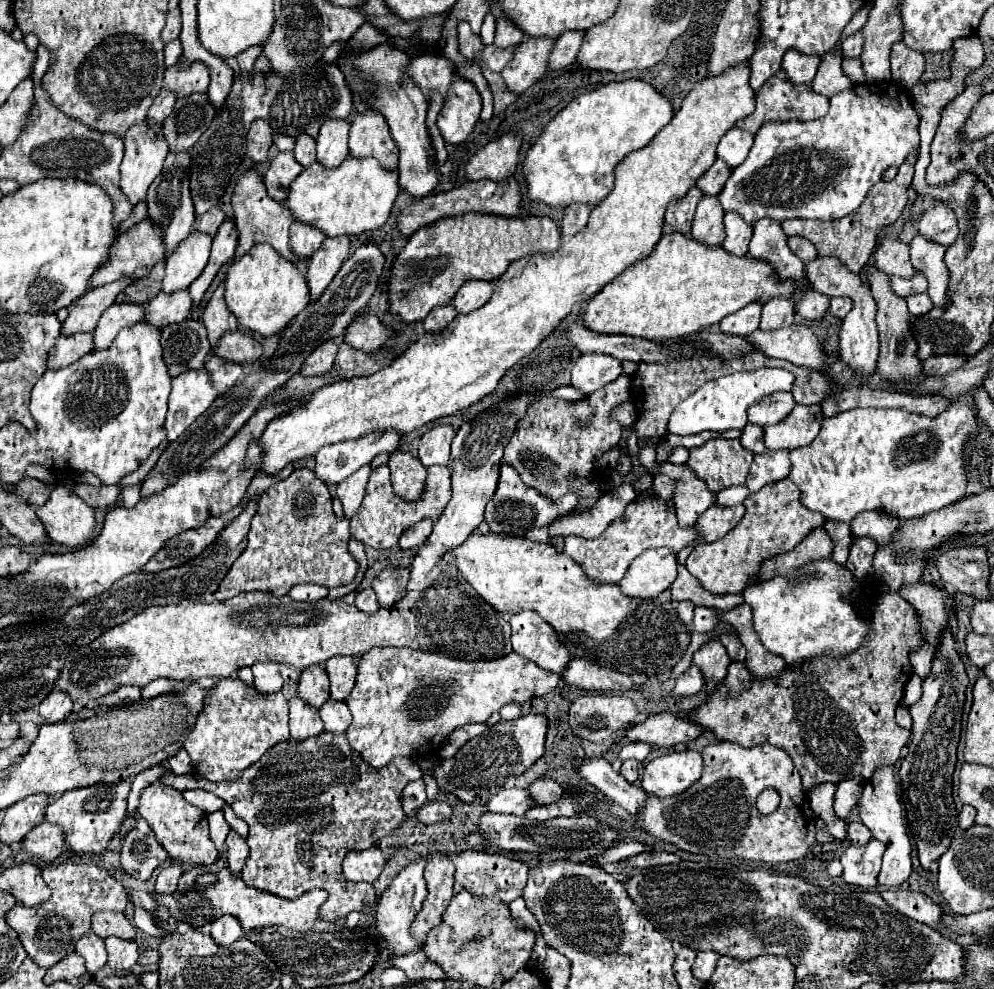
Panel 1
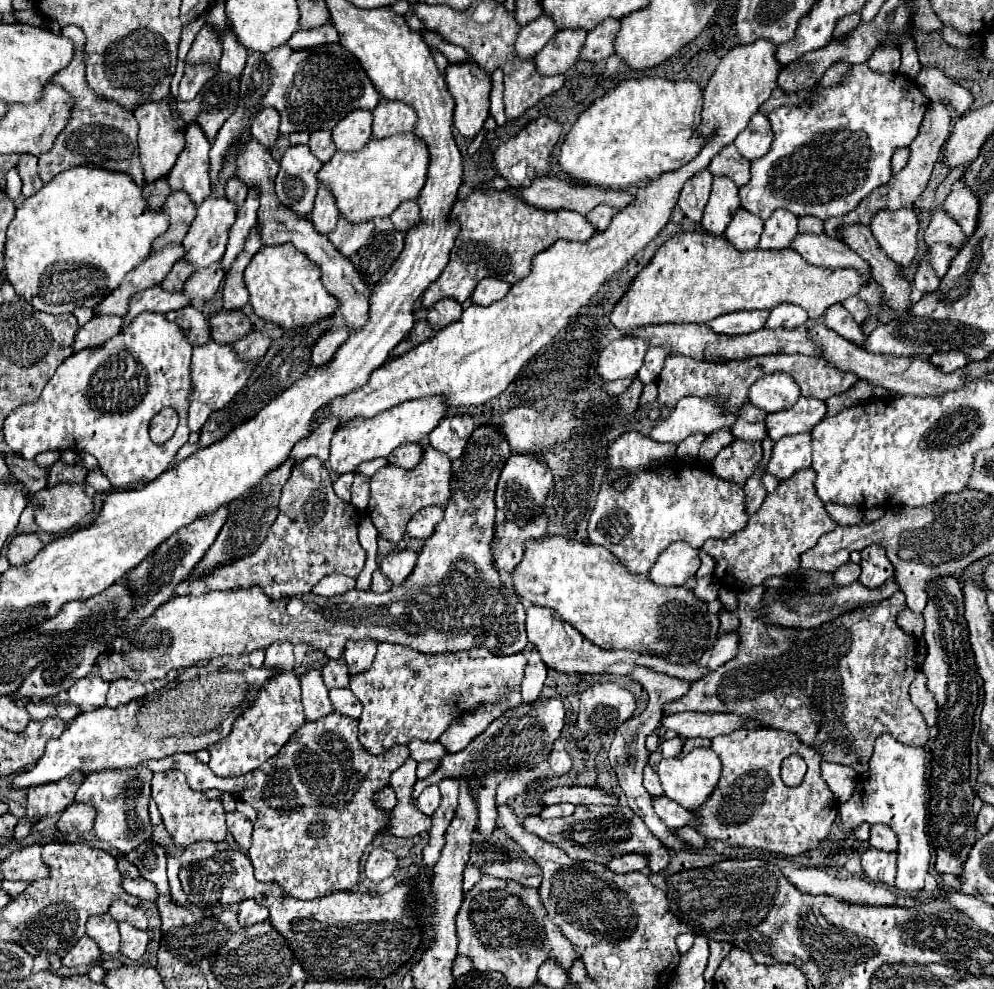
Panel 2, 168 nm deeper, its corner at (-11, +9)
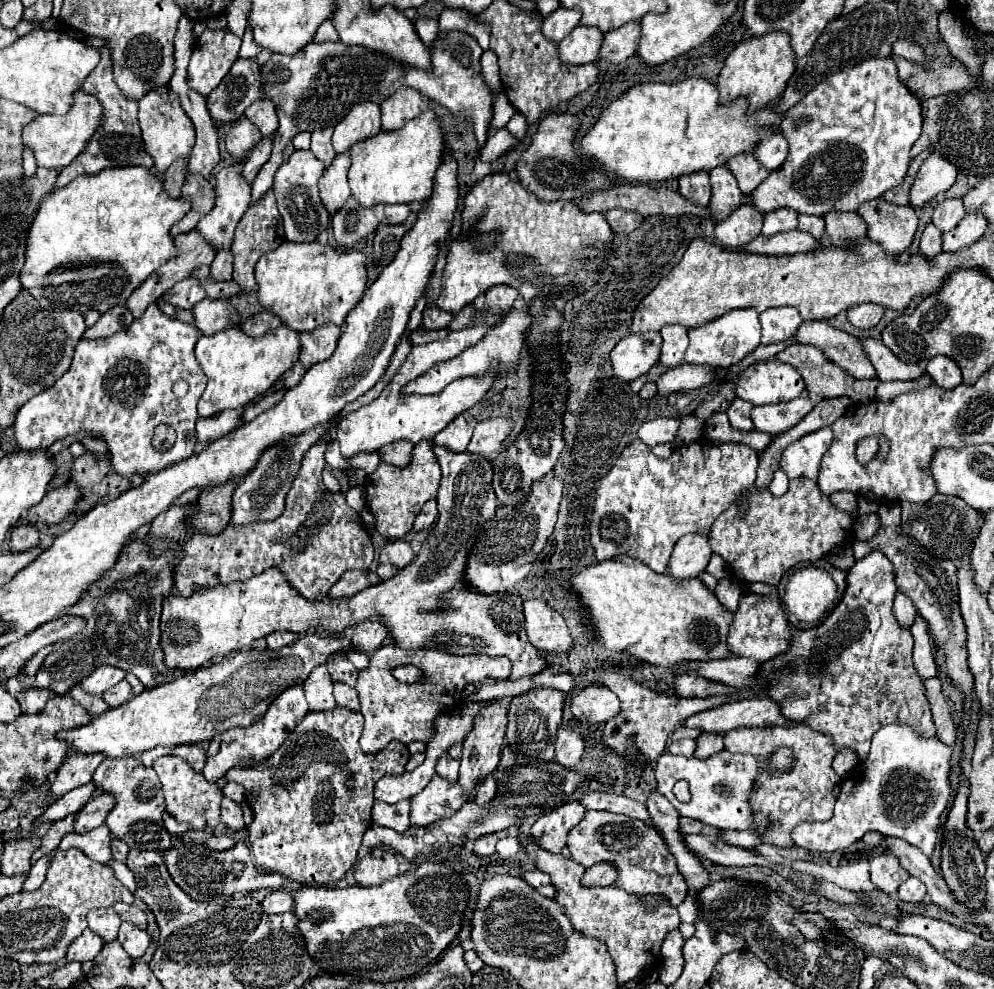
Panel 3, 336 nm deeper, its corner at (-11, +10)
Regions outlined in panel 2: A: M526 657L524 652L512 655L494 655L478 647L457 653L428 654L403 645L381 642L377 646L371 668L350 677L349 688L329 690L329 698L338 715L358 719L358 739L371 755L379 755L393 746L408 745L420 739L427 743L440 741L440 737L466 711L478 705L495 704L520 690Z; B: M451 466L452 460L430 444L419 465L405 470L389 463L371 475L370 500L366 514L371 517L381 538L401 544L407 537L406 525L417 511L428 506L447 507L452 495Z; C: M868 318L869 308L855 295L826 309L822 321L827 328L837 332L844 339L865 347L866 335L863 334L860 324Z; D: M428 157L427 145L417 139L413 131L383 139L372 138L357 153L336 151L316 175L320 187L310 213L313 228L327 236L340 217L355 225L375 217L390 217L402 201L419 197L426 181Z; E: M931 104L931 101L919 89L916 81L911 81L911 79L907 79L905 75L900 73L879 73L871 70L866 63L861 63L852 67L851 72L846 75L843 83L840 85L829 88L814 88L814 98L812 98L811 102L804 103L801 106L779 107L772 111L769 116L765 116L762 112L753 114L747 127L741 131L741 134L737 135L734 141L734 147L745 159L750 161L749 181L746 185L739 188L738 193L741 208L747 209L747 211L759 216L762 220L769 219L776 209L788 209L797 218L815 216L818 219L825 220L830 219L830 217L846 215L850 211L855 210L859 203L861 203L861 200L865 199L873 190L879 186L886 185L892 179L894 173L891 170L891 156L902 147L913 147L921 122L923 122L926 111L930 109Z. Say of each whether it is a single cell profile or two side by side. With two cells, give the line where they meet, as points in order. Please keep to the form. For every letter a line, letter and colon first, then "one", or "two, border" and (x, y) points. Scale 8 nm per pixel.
A: two, border (347, 688), (360, 702), (361, 712), (358, 720)
B: one
C: two, border (842, 303), (842, 306), (859, 324)
D: two, border (320, 185), (322, 184), (330, 192), (340, 216)
E: two, border (768, 116), (772, 133), (769, 149), (760, 157), (753, 158), (750, 161)

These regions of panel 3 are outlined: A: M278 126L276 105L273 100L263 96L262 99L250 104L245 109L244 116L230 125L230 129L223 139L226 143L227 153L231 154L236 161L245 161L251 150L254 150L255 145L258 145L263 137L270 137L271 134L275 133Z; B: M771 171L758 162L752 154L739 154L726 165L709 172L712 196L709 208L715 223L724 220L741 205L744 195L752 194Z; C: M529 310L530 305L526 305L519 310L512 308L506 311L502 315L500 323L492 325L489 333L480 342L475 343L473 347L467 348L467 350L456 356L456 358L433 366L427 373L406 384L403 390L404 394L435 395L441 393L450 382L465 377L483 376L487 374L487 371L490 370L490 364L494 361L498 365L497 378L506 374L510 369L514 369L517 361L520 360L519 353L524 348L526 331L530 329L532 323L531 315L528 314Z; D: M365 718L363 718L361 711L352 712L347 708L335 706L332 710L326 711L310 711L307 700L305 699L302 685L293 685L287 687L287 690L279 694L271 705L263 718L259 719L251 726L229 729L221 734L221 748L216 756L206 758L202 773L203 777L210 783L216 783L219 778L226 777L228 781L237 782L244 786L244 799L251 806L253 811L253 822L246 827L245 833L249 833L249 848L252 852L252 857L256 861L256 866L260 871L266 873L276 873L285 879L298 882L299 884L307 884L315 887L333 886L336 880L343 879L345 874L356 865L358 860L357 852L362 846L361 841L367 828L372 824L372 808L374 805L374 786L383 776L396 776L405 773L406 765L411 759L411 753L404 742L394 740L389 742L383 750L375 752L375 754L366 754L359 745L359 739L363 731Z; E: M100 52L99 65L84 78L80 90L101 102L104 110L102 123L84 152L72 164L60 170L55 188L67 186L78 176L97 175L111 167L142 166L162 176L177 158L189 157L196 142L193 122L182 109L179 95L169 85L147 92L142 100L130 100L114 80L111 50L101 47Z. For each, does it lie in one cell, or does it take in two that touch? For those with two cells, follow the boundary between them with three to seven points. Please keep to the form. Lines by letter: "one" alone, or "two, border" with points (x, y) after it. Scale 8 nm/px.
A: two, border (244, 116), (255, 126), (263, 136)
B: two, border (726, 164), (726, 167), (736, 179), (738, 188), (743, 195)
C: one
D: two, border (309, 710), (282, 744), (264, 760), (252, 765), (237, 764), (224, 776)
E: two, border (138, 101), (137, 122), (144, 149), (152, 157), (153, 169)

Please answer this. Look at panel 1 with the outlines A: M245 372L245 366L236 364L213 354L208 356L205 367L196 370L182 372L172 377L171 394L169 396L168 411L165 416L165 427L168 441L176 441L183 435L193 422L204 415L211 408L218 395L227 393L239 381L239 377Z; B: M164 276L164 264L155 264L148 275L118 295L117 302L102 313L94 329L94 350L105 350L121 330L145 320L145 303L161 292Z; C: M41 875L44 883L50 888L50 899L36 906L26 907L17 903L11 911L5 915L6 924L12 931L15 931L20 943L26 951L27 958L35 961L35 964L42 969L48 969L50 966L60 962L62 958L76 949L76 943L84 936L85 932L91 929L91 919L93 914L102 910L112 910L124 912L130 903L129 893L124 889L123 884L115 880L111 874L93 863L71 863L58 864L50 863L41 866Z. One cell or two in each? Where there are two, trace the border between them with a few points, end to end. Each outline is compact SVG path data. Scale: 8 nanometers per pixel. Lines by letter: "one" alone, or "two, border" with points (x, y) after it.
A: two, border (205, 366), (211, 382), (219, 394)
B: two, border (117, 302), (141, 303), (144, 305)
C: one

